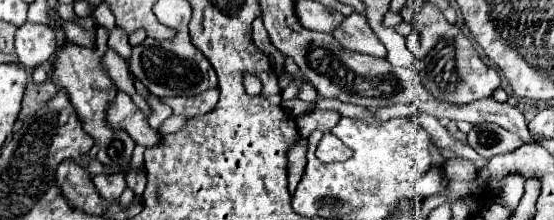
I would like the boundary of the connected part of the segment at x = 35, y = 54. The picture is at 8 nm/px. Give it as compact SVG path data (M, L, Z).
M24 23L16 31L16 55L24 65L36 67L54 53L54 33L46 25Z

